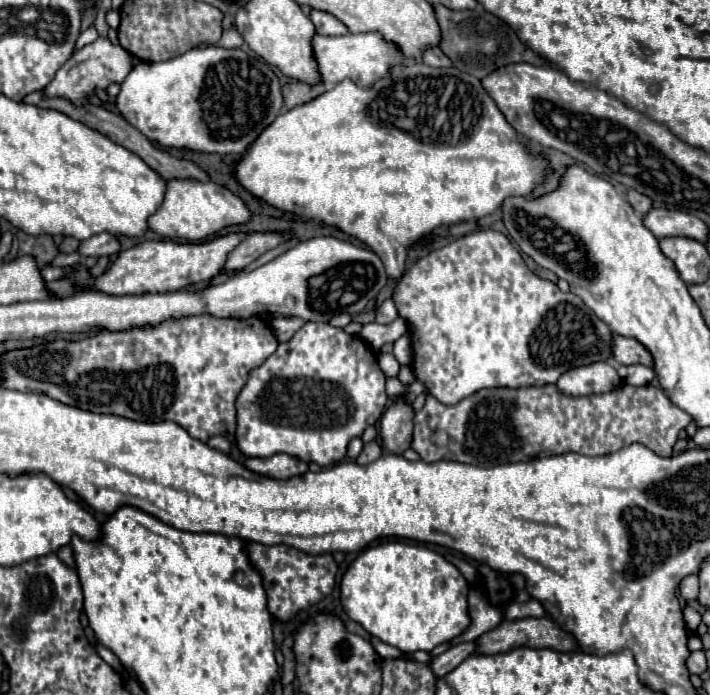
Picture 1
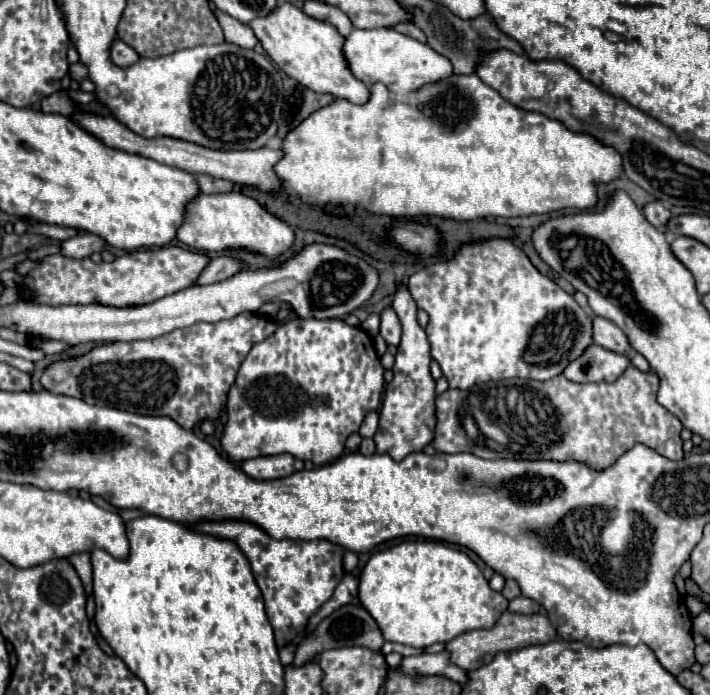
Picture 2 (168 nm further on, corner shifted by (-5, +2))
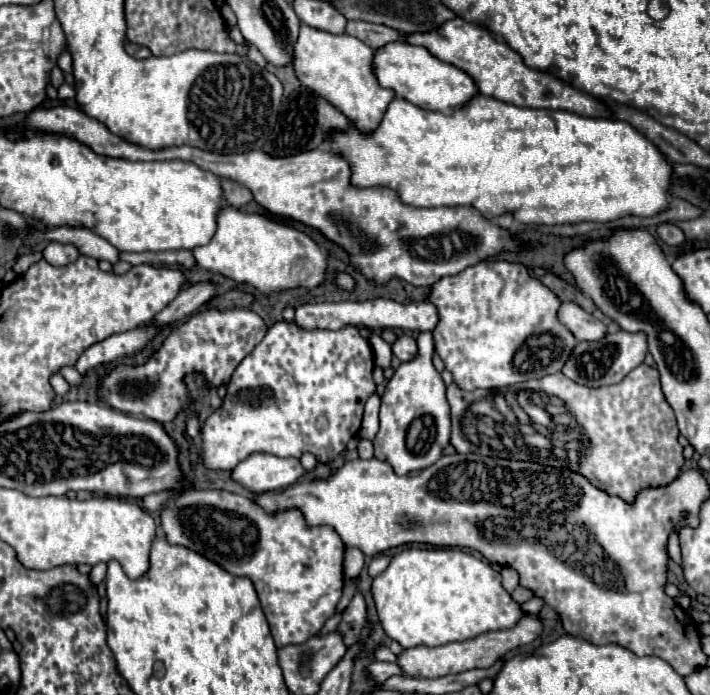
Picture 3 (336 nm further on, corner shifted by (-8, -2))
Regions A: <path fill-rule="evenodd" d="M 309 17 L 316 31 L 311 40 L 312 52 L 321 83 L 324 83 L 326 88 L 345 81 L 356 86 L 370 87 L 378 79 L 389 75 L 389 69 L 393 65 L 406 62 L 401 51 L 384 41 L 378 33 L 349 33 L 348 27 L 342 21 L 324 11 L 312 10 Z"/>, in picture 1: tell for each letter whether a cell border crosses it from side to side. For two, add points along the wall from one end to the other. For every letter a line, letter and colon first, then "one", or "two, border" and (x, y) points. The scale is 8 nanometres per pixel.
A: two, border (316, 33), (325, 35), (349, 33)

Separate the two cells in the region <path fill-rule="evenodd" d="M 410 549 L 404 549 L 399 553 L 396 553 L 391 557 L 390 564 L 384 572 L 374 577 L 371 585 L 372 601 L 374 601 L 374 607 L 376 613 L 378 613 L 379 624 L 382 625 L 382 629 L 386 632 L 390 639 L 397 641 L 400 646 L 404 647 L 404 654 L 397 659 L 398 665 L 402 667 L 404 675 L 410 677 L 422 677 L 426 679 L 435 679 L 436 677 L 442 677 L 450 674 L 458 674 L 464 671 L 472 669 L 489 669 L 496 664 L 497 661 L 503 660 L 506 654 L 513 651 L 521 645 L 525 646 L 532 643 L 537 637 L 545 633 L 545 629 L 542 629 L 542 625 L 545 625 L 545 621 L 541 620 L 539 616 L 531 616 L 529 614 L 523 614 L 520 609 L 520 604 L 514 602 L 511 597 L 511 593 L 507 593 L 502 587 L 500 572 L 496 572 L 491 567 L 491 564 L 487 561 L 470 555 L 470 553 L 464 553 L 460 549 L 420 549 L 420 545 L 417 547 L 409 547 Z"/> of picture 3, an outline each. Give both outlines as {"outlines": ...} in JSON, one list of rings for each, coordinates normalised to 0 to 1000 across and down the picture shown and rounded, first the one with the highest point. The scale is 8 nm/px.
{"outlines":[[[[576,787],[551,801],[541,823],[527,830],[523,842],[524,865],[534,898],[549,919],[570,934],[590,928],[617,931],[673,917],[686,908],[718,905],[727,899],[737,882],[732,869],[724,866],[720,853],[707,845],[704,823],[699,823],[686,807],[654,796],[648,790],[592,790]]],[[[737,883],[727,899],[718,905],[686,908],[673,914],[673,917],[656,919],[656,922],[628,925],[628,928],[618,928],[617,931],[590,928],[582,931],[582,934],[570,934],[569,941],[559,948],[559,953],[566,960],[569,971],[600,977],[613,977],[614,974],[645,970],[665,963],[689,963],[700,951],[708,950],[708,945],[713,945],[713,941],[723,934],[749,925],[756,917],[768,911],[763,899],[768,899],[768,894],[762,892],[759,886],[746,888],[745,883]]]]}

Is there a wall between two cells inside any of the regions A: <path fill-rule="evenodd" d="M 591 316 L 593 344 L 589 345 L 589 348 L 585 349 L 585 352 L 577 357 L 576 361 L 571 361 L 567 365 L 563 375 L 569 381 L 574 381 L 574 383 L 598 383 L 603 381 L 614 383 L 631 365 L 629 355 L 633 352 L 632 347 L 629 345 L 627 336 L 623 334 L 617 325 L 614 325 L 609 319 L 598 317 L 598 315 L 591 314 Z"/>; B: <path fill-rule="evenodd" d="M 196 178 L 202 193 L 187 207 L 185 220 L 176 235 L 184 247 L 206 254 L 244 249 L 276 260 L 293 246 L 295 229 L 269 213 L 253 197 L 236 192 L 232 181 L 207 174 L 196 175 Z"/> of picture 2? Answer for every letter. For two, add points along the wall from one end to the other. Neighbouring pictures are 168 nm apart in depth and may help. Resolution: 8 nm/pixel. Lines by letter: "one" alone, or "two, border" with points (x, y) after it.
A: two, border (593, 342), (610, 350), (628, 355)
B: two, border (233, 190), (218, 193), (202, 192)

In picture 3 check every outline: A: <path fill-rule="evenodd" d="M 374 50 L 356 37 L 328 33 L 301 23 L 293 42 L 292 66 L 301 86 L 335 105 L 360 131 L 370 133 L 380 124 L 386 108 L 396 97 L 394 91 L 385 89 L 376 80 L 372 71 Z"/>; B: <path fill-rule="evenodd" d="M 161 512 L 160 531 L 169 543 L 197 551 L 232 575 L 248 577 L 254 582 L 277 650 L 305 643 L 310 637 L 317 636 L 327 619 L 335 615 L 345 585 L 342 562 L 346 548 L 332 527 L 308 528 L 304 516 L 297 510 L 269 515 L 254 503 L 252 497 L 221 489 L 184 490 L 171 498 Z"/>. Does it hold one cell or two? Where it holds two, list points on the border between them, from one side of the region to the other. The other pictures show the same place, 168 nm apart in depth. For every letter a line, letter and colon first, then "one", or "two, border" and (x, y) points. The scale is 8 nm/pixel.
A: one
B: one

